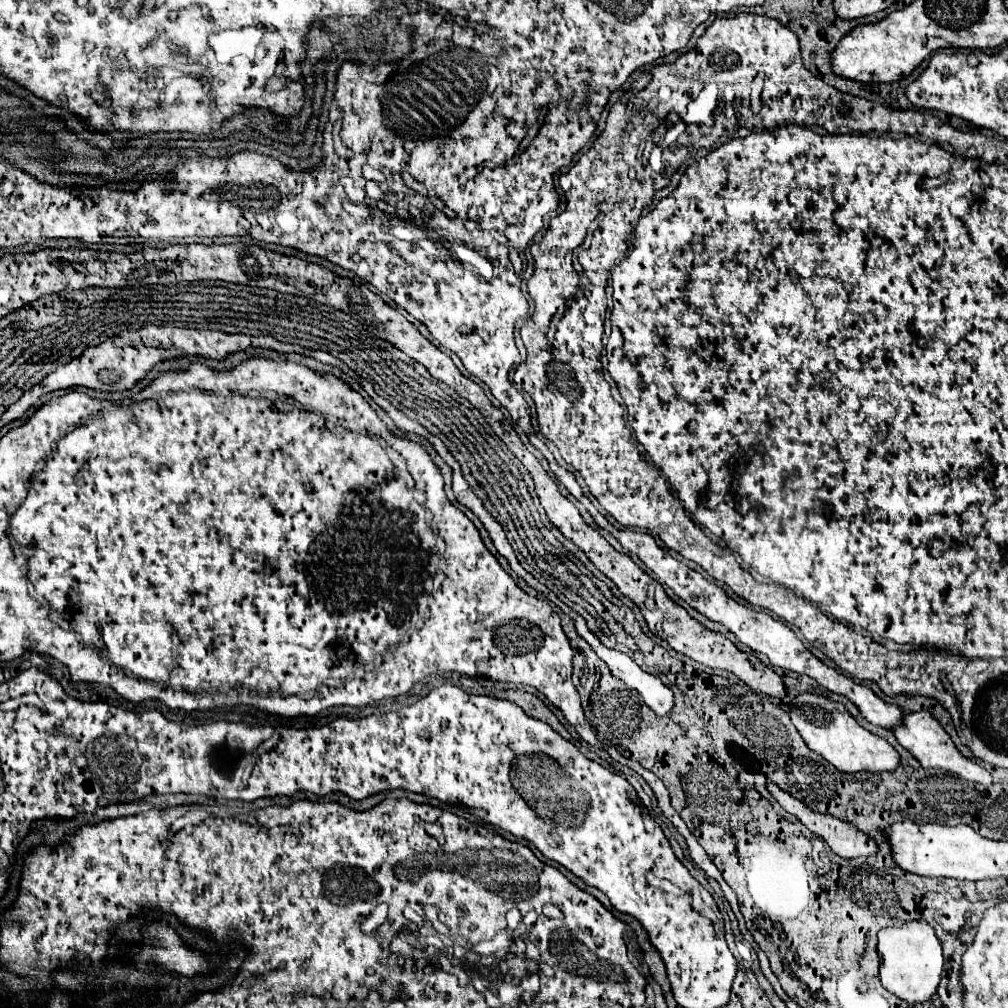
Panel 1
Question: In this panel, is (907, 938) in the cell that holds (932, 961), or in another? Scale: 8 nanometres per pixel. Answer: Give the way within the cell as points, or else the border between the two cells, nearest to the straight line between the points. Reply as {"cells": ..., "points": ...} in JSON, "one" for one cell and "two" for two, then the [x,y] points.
{"cells":"one","points":[[921,947]]}

